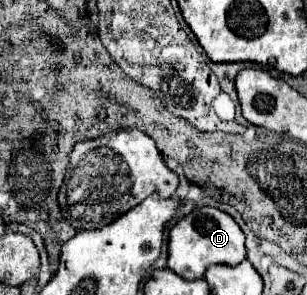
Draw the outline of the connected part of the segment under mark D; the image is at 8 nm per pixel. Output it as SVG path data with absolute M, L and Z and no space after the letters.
M196 207L192 213L178 217L170 227L168 267L182 279L200 279L206 267L214 263L236 265L240 259L246 259L244 233L228 213L216 207Z

